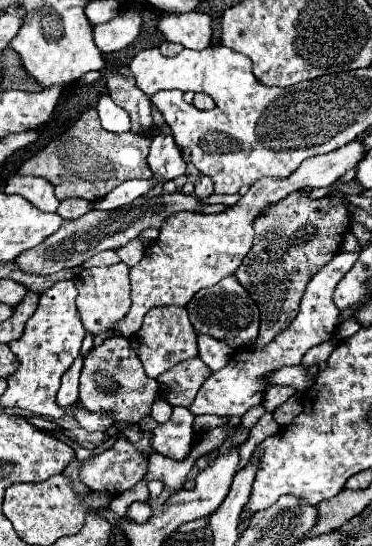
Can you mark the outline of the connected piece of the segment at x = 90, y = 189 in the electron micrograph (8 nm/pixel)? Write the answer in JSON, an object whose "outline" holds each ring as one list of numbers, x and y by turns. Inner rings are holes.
{"outline":[[87,109,71,129,53,139,45,149,27,159,19,175,37,175,47,179,55,187,55,197,59,201,69,197,81,197,87,201,97,201,113,191,119,183,127,179,151,179,151,169,147,165,151,139,133,133,109,133,101,127,97,111]]}

